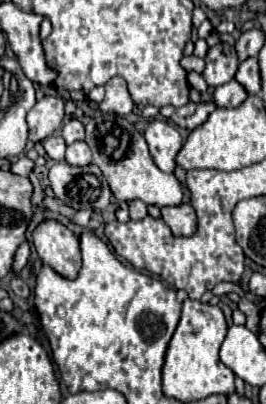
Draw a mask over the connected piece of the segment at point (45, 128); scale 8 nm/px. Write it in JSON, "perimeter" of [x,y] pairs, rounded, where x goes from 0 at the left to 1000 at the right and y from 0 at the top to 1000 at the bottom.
{"perimeter":[[[165,238],[105,277],[113,347],[150,351],[203,332],[241,297],[241,248],[226,238]]]}

